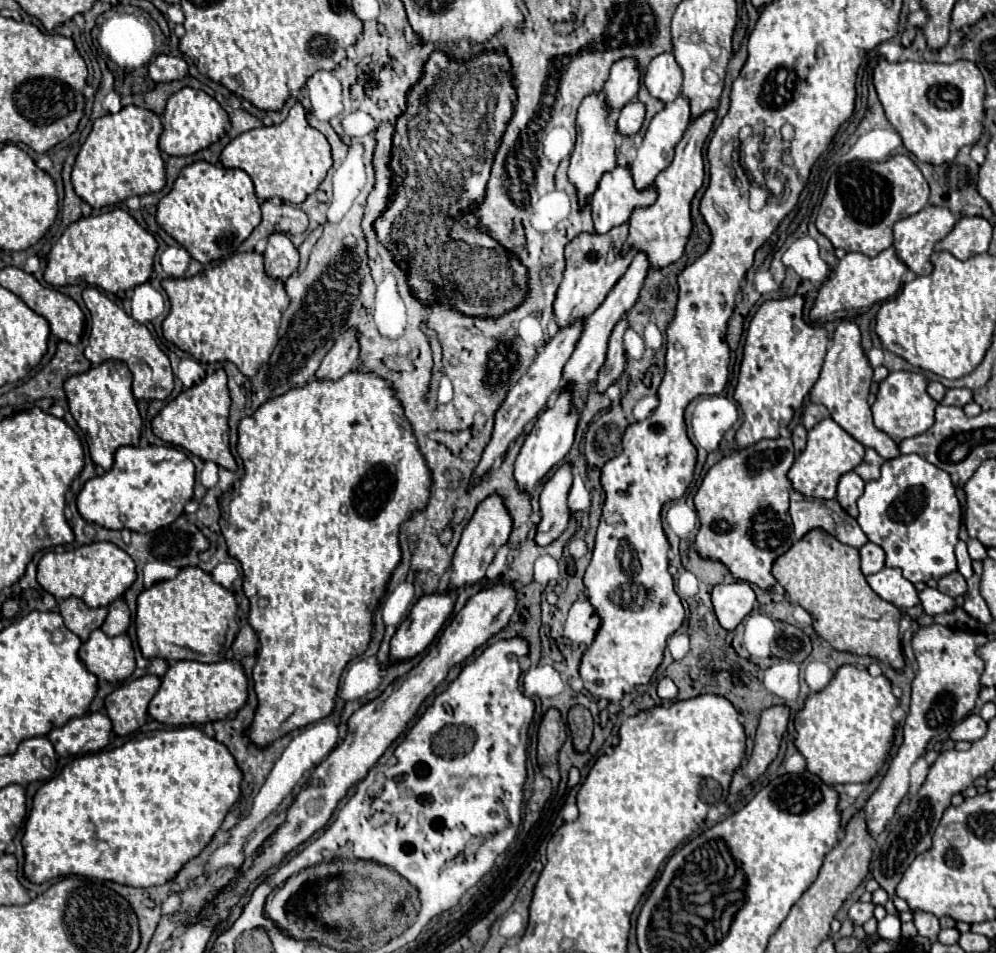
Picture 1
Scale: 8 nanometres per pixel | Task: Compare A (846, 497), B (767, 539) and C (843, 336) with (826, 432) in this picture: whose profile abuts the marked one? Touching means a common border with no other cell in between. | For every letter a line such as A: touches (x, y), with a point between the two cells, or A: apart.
A: touches (839, 480)
B: touches (788, 471)
C: touches (847, 432)

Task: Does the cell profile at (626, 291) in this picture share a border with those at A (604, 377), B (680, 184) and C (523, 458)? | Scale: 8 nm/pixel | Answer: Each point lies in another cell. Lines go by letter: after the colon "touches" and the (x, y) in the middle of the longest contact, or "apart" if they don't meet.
A: touches (607, 348)
B: touches (646, 256)
C: touches (569, 399)

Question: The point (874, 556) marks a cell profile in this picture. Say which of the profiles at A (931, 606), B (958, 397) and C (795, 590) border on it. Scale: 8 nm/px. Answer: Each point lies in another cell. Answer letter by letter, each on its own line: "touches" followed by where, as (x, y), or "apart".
A: apart
B: apart
C: touches (860, 564)

